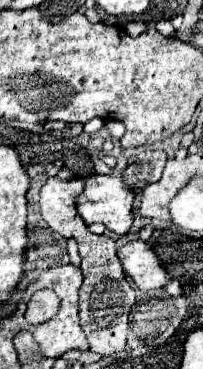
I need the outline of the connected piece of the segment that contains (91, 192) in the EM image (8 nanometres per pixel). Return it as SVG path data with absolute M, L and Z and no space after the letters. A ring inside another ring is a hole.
M93 175L85 179L85 193L79 197L79 215L89 223L103 223L119 237L133 225L135 191L119 175Z

